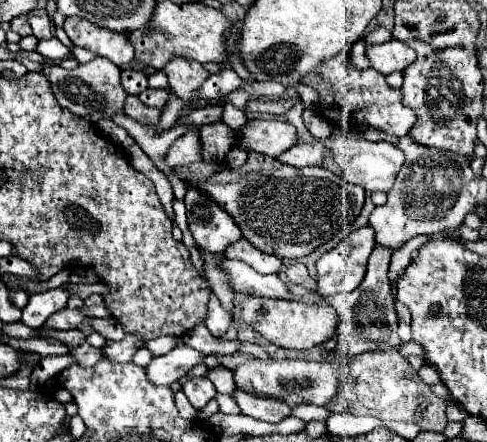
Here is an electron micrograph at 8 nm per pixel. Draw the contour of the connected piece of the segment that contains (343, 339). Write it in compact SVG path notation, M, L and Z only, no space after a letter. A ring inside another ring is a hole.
M374 248L370 262L368 262L368 272L362 280L362 284L350 292L350 294L334 294L326 298L340 316L340 354L336 356L338 360L344 360L346 356L360 354L366 350L378 350L378 348L396 348L404 344L398 334L398 316L394 310L394 298L390 294L390 282L388 282L388 264L390 264L390 254L382 252L382 248Z

